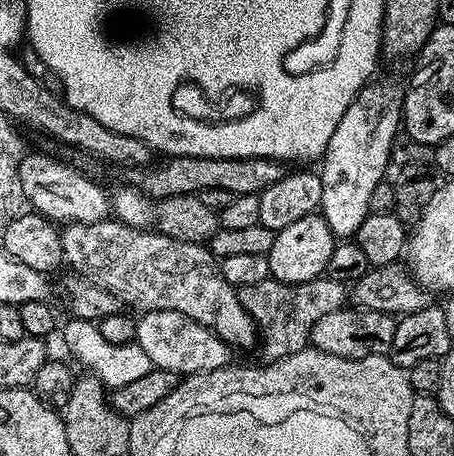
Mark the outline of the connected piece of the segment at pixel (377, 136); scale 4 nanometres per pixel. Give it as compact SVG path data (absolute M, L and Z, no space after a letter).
M375 78L362 87L352 105L348 105L344 117L340 117L340 125L336 125L336 133L332 133L328 141L320 159L320 214L328 221L328 229L332 229L335 237L357 236L360 225L364 225L367 215L371 214L372 189L387 178L390 150L404 123L403 98L403 84L398 84L394 79Z

